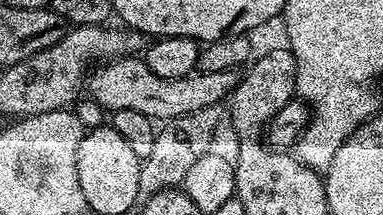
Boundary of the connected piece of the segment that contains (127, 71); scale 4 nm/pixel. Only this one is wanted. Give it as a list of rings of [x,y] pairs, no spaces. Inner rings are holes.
[[[129,54],[93,67],[86,80],[86,92],[109,113],[138,110],[138,114],[146,114],[153,122],[167,122],[198,110],[217,107],[221,103],[219,100],[227,101],[231,97],[237,83],[237,73],[230,68],[197,70],[186,78],[158,78],[139,55]]]

